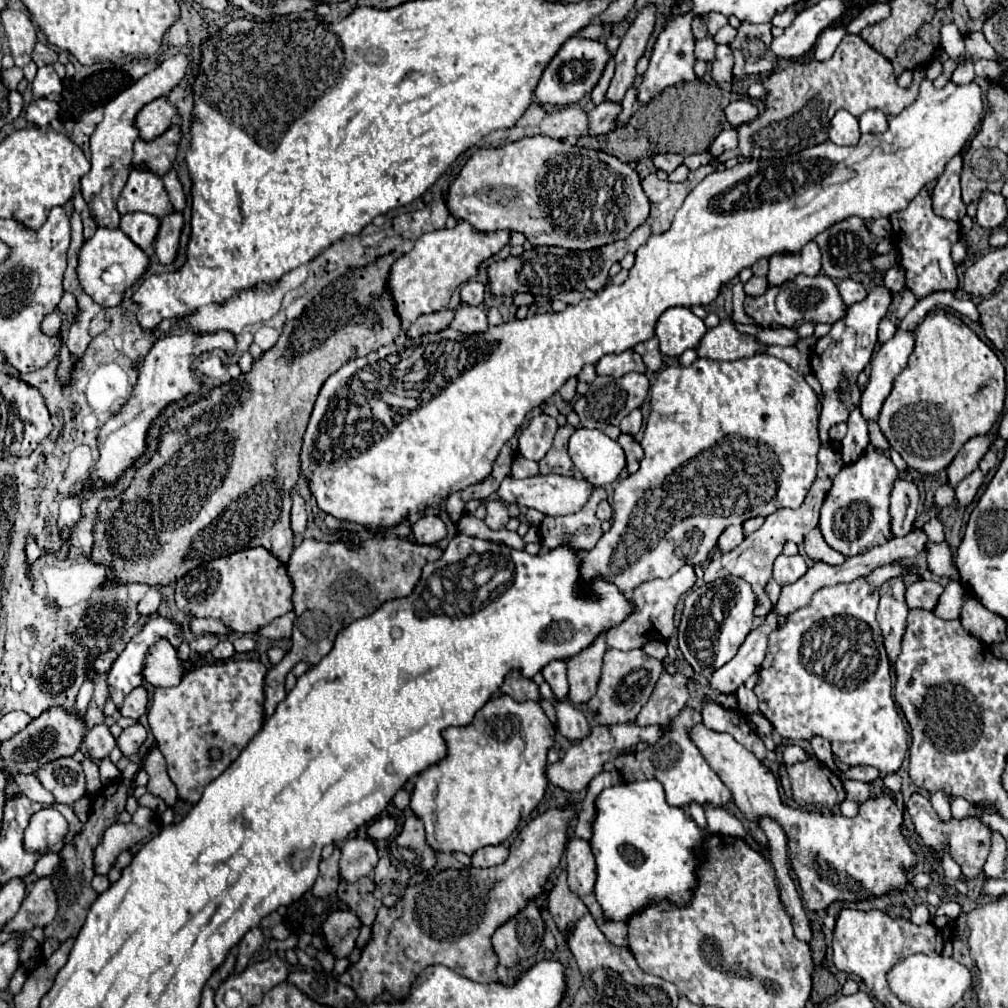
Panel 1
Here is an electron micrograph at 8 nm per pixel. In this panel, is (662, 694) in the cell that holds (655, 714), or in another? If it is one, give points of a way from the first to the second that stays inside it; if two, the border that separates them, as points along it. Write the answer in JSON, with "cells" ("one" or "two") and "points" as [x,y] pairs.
{"cells":"one","points":[[653,712]]}

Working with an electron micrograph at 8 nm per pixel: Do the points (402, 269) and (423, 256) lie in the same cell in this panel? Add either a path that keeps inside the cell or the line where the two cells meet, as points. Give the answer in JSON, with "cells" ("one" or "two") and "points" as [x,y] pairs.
{"cells":"one","points":[[415,273]]}

